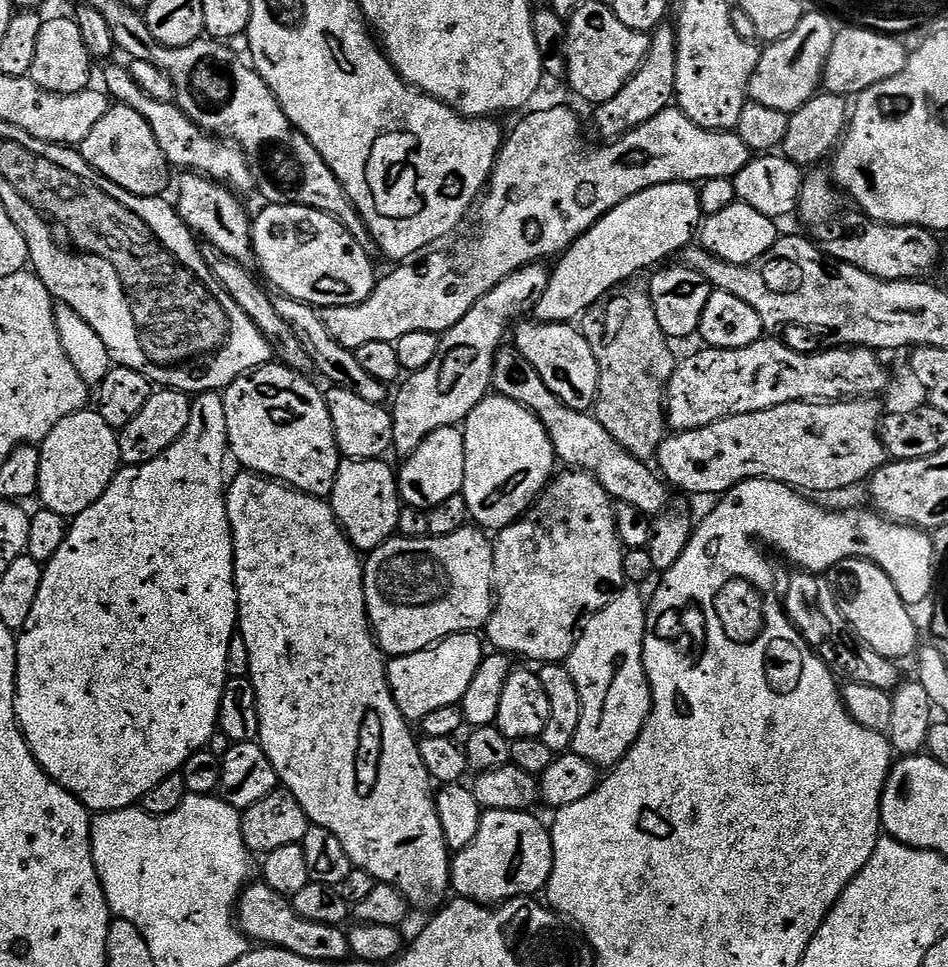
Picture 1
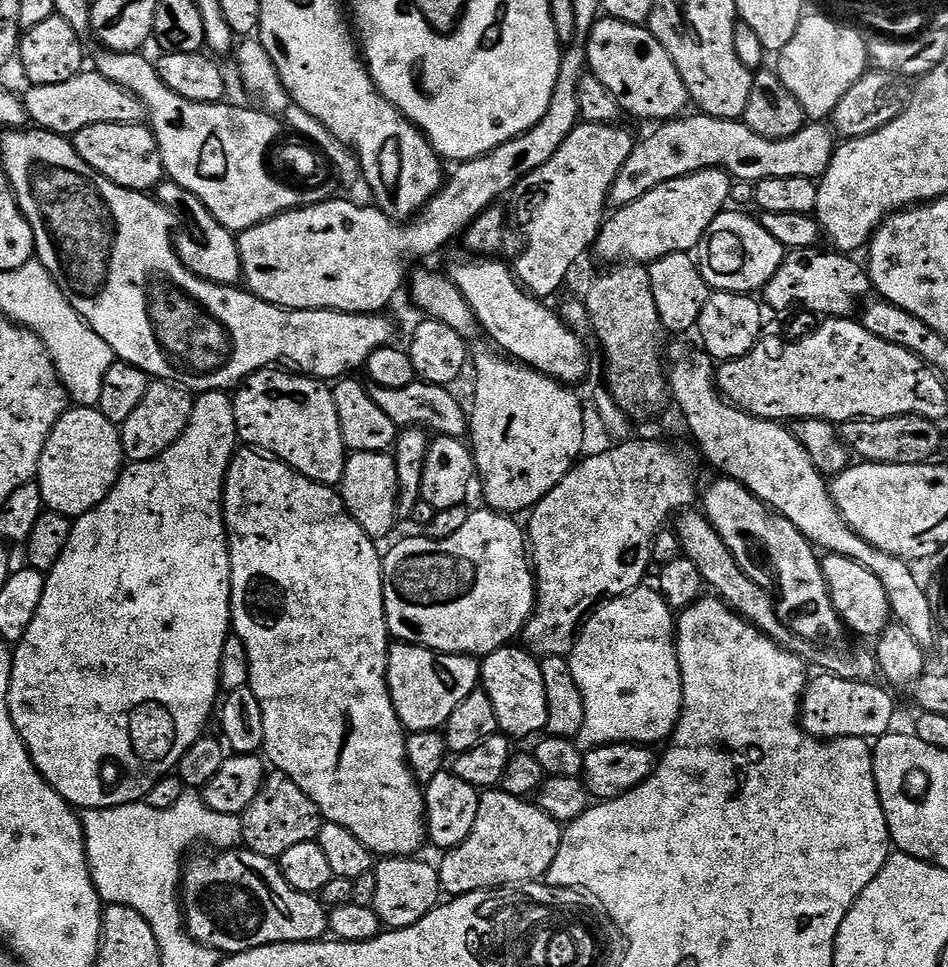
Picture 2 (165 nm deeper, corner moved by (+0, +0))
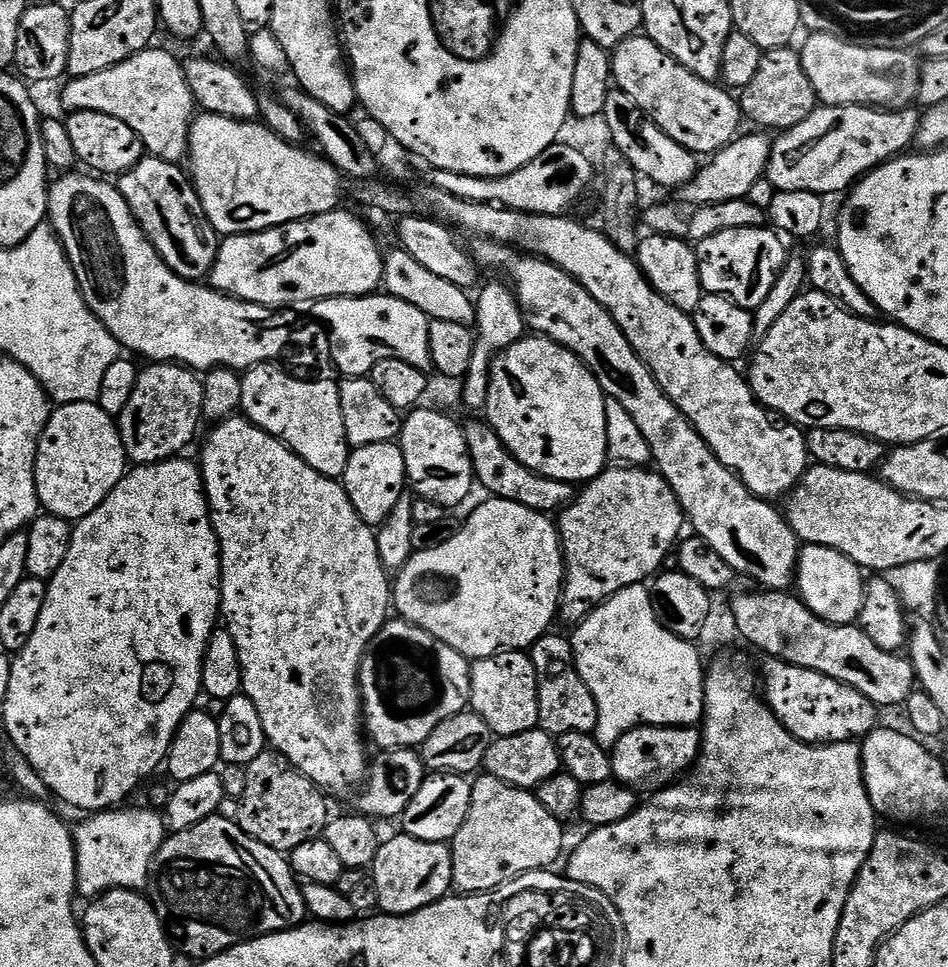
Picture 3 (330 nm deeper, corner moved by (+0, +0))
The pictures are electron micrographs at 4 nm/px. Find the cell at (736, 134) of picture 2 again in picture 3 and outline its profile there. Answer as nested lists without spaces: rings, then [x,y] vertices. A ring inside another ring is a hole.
[[[847,104],[846,106],[817,106],[798,126],[781,131],[780,137],[772,140],[772,153],[766,173],[767,183],[773,184],[776,192],[806,190],[807,192],[847,193],[861,178],[873,168],[886,163],[901,154],[907,153],[911,144],[917,143],[920,134],[921,109],[909,106],[903,110],[881,110],[875,106]]]

